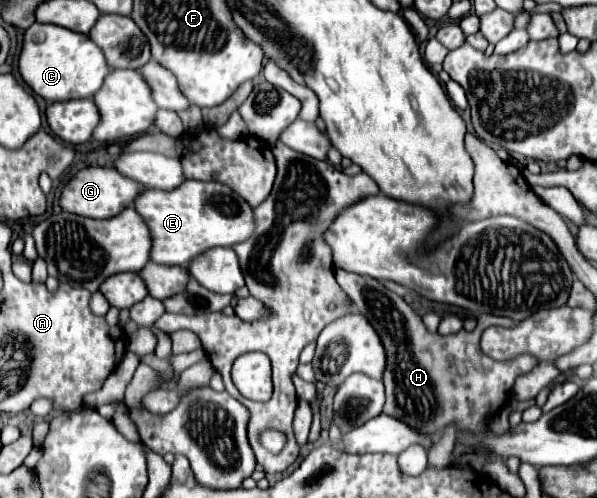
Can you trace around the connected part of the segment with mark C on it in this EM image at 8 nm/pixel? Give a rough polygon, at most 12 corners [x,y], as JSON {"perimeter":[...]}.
{"perimeter":[[37,22],[19,74],[51,102],[91,98],[109,68],[89,36]]}

